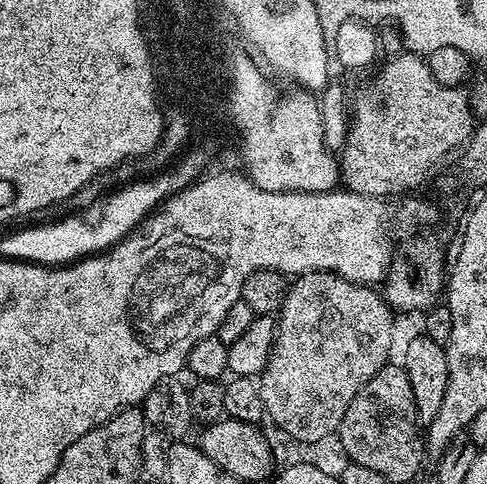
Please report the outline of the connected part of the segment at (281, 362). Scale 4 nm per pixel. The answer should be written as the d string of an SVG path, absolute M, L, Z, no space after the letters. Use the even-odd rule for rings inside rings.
M335 273L297 276L284 296L276 323L276 344L272 346L272 354L258 378L267 420L272 420L286 436L304 445L316 445L331 433L333 436L340 428L342 415L346 415L346 407L350 407L350 399L354 399L376 371L390 361L393 310L375 288L369 291L368 301L360 301L360 293L344 293L344 289L352 289L354 284L354 281L338 277ZM336 285L340 285L340 301L344 301L344 309L352 305L352 309L348 309L348 317L352 317L356 325L348 325L348 321L344 321L344 309L340 309L340 301L336 301ZM360 325L364 325L368 333L360 333ZM372 325L380 325L380 345L372 341L372 337L376 337L376 329L372 329Z

